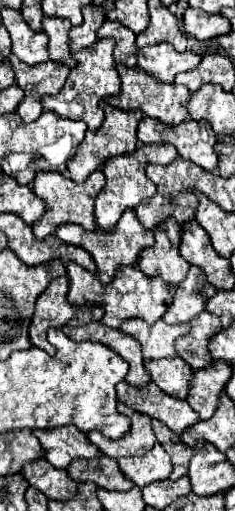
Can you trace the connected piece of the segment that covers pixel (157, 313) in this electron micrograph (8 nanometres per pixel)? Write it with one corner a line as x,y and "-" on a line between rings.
70,262
66,266
66,274
70,280
70,290
68,290
68,302
82,306
82,304
96,304
104,308
104,318
102,324
110,328
118,328
122,320
126,318
144,318
148,324
156,322
162,318
166,308
172,302
172,290
162,282
160,278
146,278
136,266
118,266
116,276
110,284
102,284
96,274
90,274
88,270
82,270
76,262

